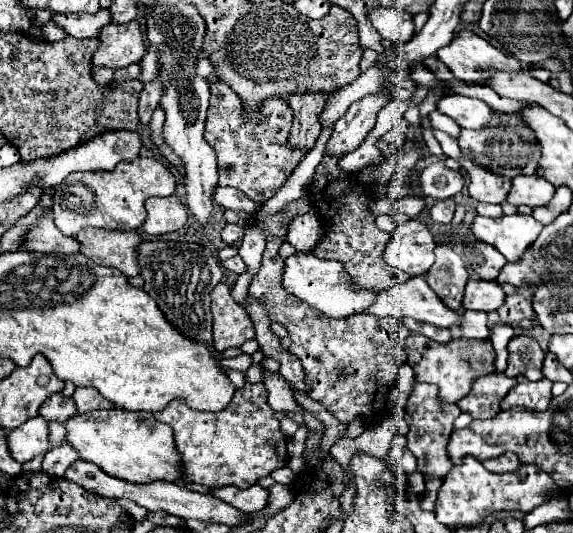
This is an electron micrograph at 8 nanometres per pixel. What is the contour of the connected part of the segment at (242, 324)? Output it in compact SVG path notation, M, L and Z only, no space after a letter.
M218 284L212 292L212 316L214 316L214 348L224 352L232 346L242 346L254 338L254 328L248 312L234 302L228 284Z

